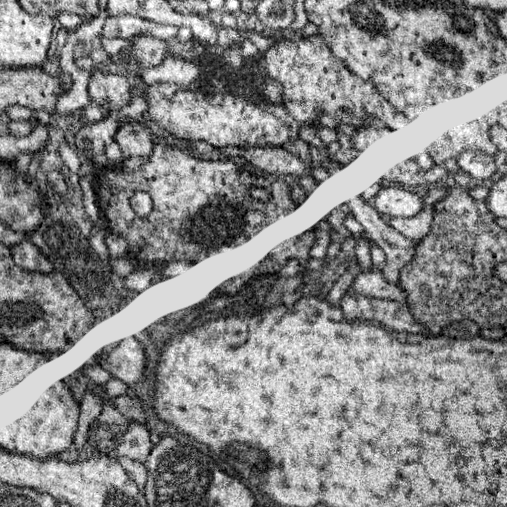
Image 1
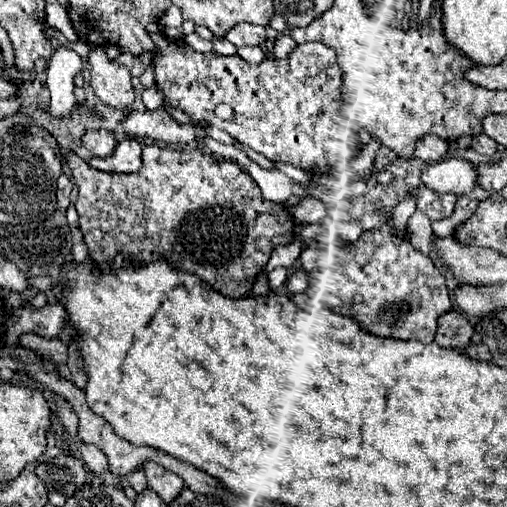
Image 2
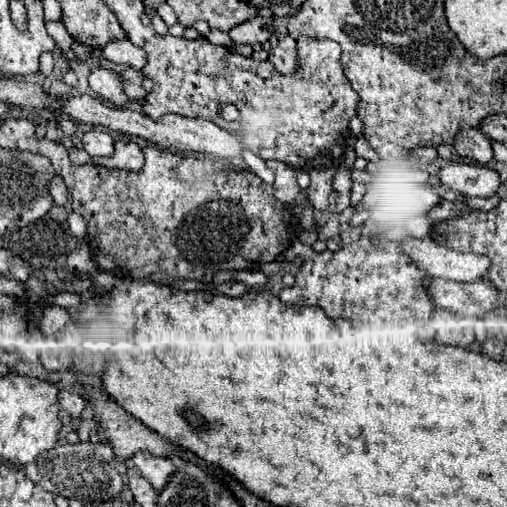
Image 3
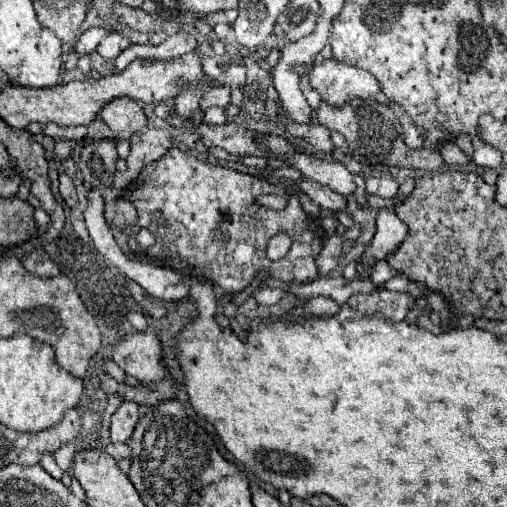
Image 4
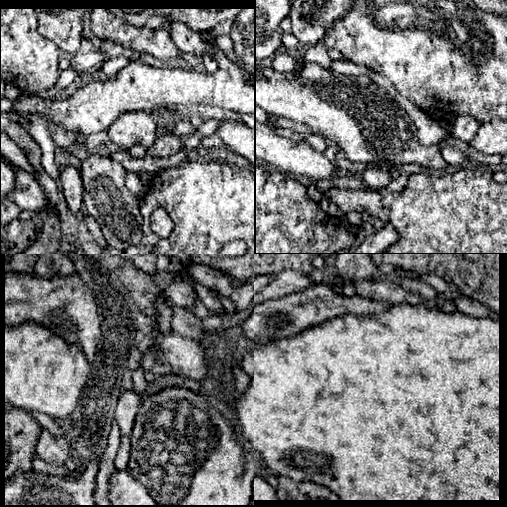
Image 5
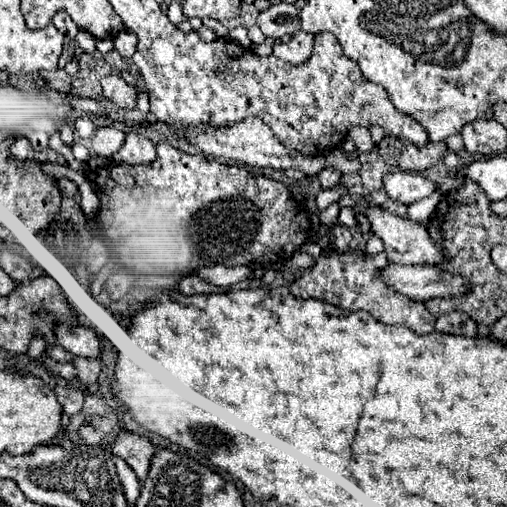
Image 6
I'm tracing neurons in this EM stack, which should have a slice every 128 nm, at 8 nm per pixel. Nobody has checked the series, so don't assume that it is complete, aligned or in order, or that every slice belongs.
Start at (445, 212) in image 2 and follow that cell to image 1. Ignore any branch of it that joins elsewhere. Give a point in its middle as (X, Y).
(393, 202)

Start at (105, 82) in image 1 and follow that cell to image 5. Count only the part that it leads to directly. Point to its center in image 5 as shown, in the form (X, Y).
(133, 128)

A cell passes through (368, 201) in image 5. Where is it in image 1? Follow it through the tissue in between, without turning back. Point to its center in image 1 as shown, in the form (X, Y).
(275, 161)

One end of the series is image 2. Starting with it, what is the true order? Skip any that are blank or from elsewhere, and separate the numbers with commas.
2, 3, 6, 1, 4, 5

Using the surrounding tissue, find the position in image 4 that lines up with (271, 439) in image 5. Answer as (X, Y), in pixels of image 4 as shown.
(279, 446)

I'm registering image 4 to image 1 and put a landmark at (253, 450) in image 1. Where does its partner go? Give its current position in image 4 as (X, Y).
(250, 444)

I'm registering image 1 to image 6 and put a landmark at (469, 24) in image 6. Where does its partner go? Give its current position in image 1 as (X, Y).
(455, 24)

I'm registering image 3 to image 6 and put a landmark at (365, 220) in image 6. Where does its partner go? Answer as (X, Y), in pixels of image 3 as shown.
(356, 225)

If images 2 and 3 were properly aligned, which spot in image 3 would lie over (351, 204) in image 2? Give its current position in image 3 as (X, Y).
(347, 208)

